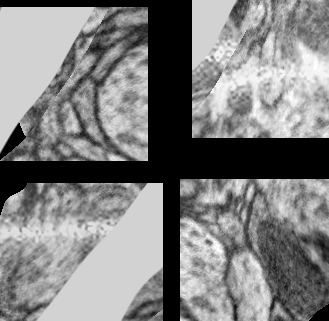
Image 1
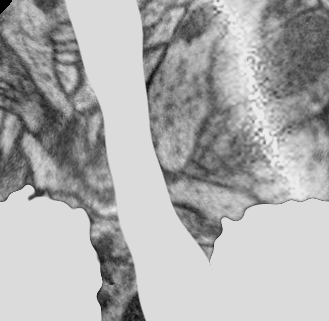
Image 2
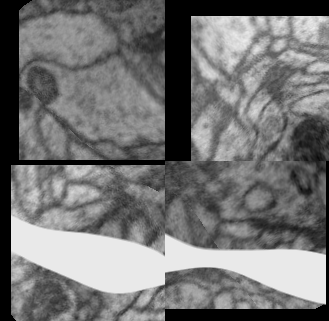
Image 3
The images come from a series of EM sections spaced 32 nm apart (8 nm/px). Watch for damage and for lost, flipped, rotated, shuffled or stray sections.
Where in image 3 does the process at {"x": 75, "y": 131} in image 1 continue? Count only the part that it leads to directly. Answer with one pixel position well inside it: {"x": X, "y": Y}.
{"x": 77, "y": 194}

